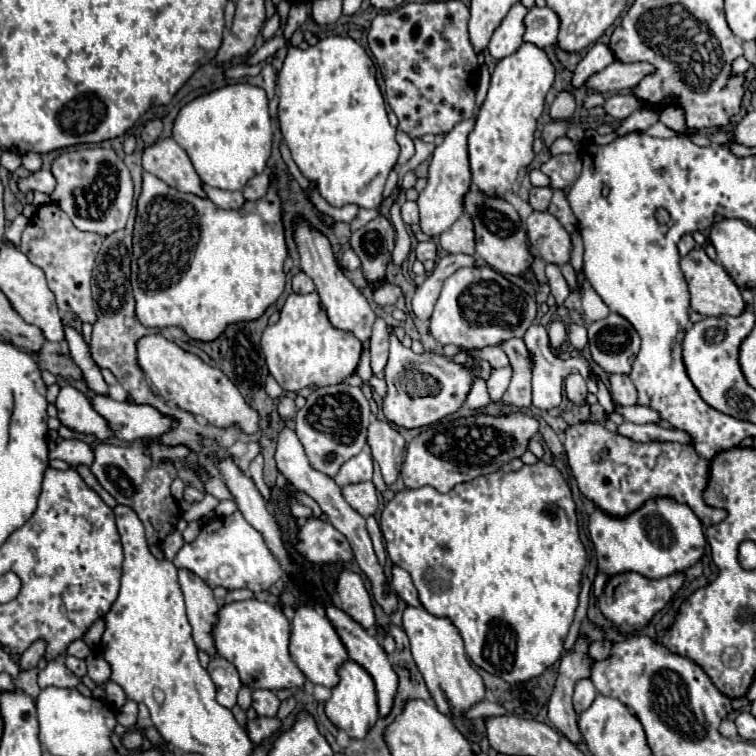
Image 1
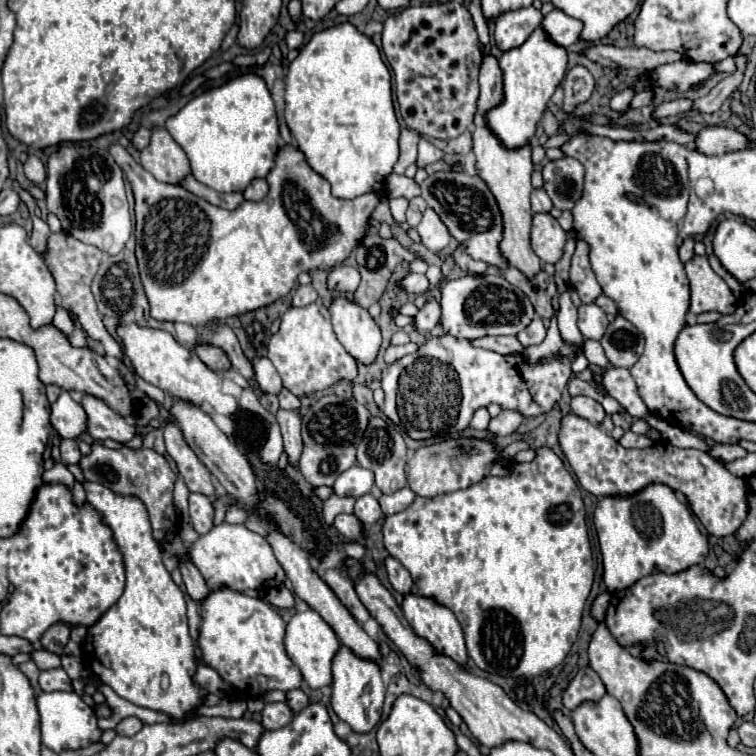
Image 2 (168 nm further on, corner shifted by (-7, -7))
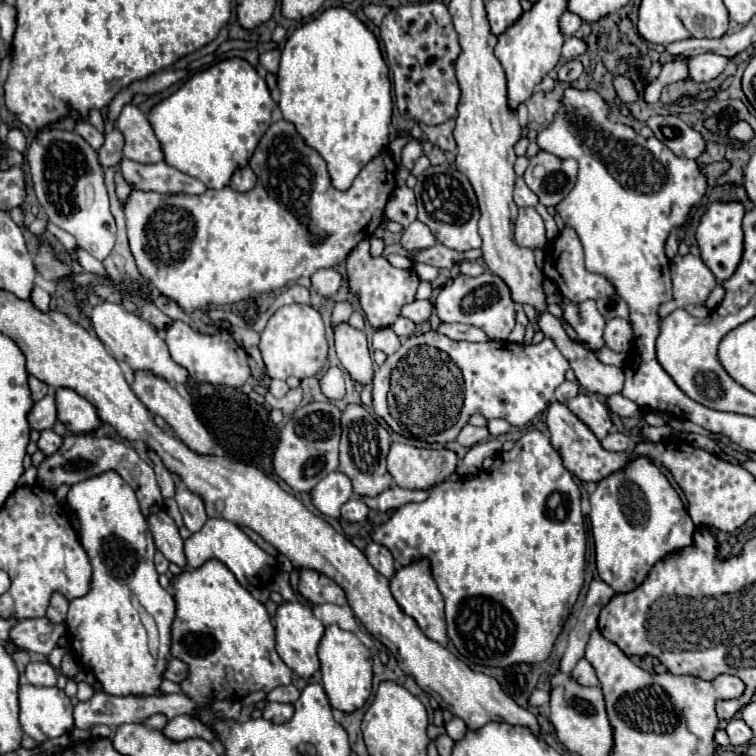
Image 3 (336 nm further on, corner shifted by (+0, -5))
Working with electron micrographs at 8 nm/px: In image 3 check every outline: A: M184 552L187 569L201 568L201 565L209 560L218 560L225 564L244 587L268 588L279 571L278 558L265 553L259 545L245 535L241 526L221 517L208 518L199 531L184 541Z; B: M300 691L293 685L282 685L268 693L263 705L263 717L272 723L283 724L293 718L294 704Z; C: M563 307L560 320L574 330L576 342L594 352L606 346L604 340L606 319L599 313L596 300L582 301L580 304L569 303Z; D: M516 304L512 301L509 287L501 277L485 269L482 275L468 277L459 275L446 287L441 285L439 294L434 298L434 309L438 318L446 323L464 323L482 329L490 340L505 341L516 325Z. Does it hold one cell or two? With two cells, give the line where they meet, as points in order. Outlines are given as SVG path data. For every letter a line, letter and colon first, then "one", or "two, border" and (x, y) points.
A: one
B: two, border (266, 701), (280, 702), (293, 704)
C: one
D: one

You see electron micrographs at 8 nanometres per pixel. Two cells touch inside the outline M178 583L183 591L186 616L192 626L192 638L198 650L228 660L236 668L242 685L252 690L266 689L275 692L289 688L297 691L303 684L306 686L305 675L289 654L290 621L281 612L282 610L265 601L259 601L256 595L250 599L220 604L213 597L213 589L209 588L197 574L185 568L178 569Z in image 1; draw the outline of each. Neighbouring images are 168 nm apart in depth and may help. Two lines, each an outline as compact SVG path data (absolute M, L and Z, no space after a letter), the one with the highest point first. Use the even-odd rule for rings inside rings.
M185 568L178 569L178 583L183 591L186 616L192 626L195 645L198 650L216 655L211 628L217 620L217 611L221 604L213 597L213 589L194 572Z
M256 595L241 601L223 602L218 608L217 620L211 628L216 655L233 664L244 687L252 688L252 690L266 689L274 692L283 688L297 691L297 688L307 684L305 675L299 670L289 654L290 621L281 611L275 605L259 601Z

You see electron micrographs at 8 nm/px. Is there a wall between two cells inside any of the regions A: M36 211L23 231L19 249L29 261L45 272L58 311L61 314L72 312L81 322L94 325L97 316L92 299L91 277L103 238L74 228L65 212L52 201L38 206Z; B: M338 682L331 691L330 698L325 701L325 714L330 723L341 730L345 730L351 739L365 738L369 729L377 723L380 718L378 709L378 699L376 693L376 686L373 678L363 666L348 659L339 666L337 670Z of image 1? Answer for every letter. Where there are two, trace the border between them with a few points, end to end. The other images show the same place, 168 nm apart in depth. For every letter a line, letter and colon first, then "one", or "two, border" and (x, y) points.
A: one
B: one

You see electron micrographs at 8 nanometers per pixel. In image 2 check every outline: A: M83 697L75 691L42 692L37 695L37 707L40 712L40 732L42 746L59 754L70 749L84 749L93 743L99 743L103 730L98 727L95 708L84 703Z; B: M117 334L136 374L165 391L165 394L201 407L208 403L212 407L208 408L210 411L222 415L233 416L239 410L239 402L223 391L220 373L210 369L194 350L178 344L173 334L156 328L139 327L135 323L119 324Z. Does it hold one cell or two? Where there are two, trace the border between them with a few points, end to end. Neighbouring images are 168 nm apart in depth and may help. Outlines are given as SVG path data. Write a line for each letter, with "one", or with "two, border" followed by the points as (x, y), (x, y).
A: one
B: one

